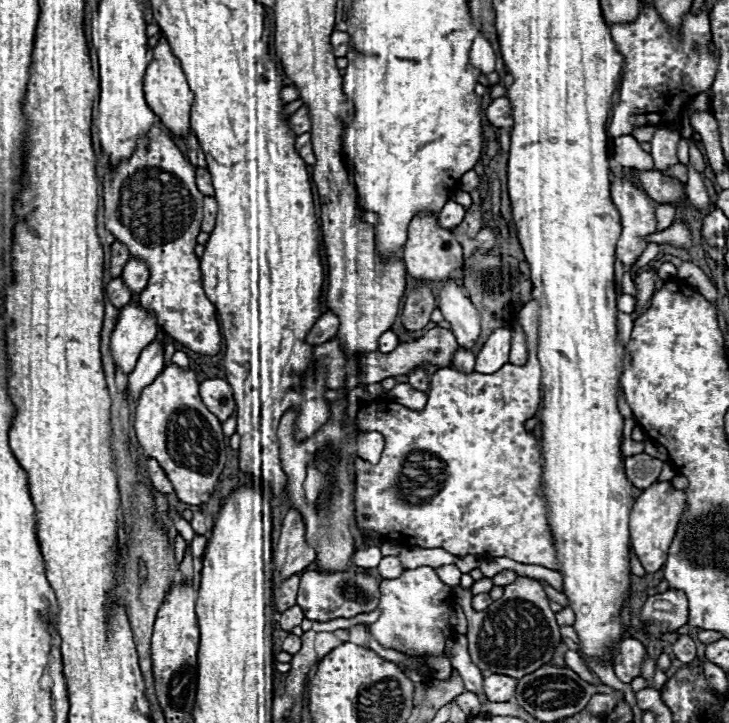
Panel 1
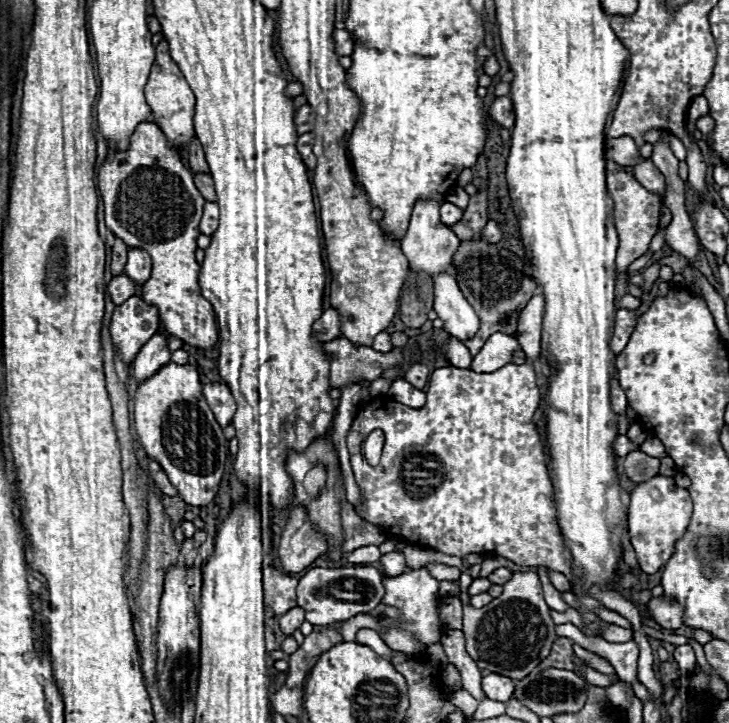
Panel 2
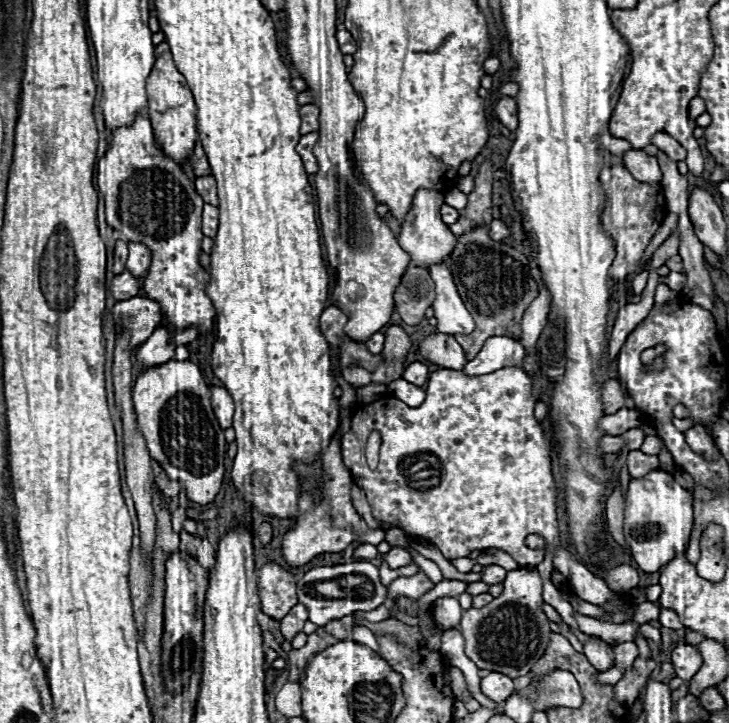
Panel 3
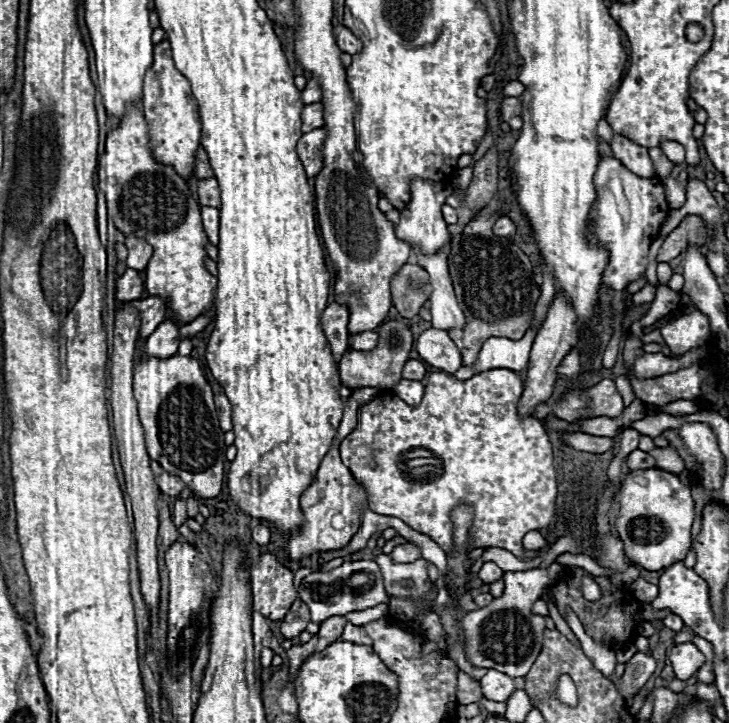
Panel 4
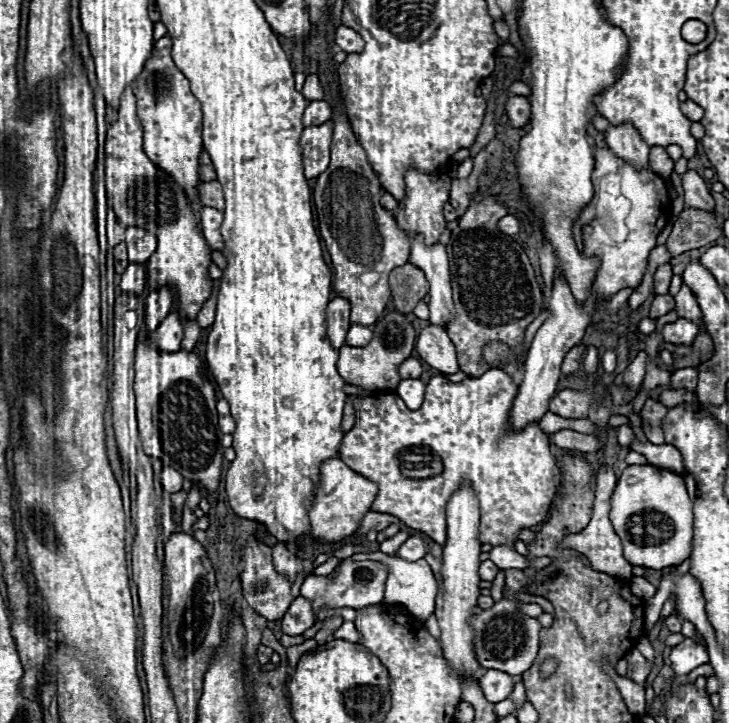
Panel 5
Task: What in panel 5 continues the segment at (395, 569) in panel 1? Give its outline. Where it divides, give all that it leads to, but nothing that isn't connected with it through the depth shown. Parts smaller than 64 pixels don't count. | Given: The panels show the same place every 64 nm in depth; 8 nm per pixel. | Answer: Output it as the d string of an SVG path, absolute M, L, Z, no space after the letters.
M410 536L398 550L396 556L408 562L416 562L420 558L426 556L426 540L422 540L420 536Z

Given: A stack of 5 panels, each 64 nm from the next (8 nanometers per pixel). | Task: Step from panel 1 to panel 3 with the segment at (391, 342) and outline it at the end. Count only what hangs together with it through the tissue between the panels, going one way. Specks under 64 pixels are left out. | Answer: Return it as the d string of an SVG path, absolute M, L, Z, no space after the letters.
M376 332L374 336L370 336L366 342L366 348L372 352L372 354L380 354L384 350L384 334L382 332Z

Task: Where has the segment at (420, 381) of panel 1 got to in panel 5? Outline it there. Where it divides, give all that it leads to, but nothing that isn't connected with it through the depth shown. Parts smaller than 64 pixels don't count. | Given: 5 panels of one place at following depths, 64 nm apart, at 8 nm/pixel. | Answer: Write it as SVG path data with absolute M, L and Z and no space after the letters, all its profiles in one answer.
M406 358L400 364L400 376L402 378L420 378L422 374L422 364L418 358Z

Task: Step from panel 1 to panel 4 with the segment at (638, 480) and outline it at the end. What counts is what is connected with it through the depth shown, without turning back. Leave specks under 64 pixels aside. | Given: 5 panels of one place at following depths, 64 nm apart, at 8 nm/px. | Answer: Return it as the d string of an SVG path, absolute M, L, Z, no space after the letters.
M634 450L630 452L630 456L626 458L626 464L630 470L648 470L648 468L654 468L656 462L650 454L642 452L642 450Z

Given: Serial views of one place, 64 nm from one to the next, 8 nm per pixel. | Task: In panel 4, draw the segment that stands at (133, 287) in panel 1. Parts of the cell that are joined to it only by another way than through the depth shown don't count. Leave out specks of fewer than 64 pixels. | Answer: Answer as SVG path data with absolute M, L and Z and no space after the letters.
M134 236L126 238L126 246L128 246L128 268L134 268L138 272L144 270L152 256L152 246Z

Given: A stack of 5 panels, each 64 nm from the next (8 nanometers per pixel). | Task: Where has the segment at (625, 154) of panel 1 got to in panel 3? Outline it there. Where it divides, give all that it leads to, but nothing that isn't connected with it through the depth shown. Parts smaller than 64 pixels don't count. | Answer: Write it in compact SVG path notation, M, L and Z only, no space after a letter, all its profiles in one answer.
M602 132L602 134L600 134L600 142L604 144L604 148L606 148L610 154L614 154L614 156L618 156L618 158L622 158L624 152L628 152L628 150L632 148L632 144L630 144L628 140L624 140L624 138L614 138L614 136L610 136L608 132Z

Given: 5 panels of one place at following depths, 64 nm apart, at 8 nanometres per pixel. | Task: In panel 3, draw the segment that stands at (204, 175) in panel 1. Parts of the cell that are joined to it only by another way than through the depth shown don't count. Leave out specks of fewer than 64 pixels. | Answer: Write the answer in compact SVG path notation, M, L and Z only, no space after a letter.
M200 176L194 180L194 186L198 190L198 194L204 198L206 204L218 206L218 196L216 196L216 182L212 176Z

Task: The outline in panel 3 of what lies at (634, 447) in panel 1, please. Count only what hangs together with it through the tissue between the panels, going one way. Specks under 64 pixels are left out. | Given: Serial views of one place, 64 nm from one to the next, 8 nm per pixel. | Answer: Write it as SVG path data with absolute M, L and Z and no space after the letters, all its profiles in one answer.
M606 436L606 438L600 440L600 448L606 454L620 454L624 446L626 446L626 442L624 442L622 436Z

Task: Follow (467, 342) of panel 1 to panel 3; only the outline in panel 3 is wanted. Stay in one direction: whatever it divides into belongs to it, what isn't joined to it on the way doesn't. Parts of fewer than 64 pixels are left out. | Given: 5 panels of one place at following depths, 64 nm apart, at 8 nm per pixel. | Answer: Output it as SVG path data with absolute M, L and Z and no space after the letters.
M446 264L432 266L430 276L434 280L434 290L436 290L436 300L432 308L434 308L434 318L438 320L438 332L472 334L472 330L476 328L476 322L472 314L466 310Z

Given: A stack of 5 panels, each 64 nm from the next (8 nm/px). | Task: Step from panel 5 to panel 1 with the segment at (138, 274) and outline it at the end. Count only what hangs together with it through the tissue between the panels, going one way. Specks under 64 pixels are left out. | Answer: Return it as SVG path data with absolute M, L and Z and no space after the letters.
M112 278L108 284L106 284L106 294L110 298L110 302L116 306L116 308L122 308L126 306L130 300L132 300L132 294L128 292L128 288L124 286L124 282L120 278Z

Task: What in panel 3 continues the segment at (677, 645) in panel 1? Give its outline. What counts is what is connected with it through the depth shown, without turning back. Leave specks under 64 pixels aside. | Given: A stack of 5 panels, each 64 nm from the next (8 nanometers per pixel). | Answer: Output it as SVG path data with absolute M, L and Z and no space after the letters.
M680 644L672 650L672 664L676 670L676 676L682 678L684 682L690 682L690 678L700 670L702 666L702 656L696 652L694 646L690 644Z

